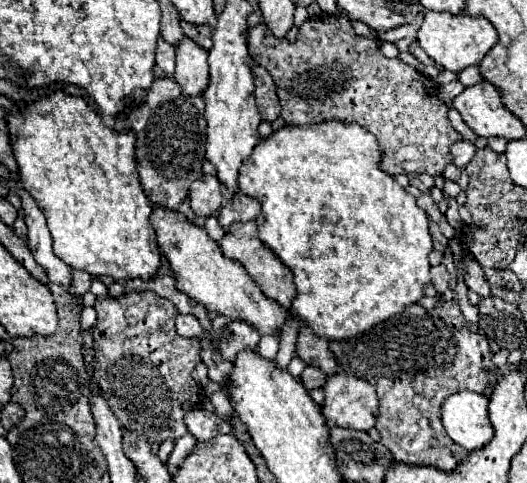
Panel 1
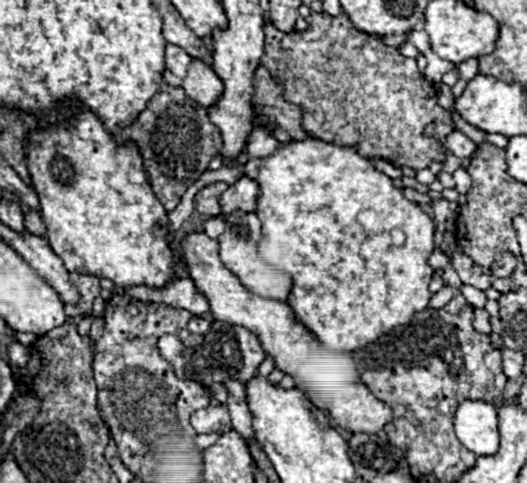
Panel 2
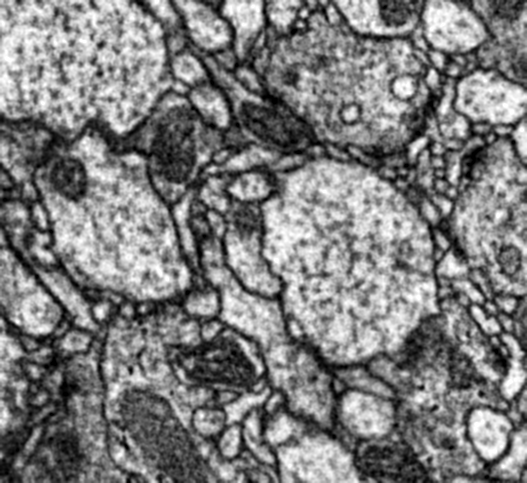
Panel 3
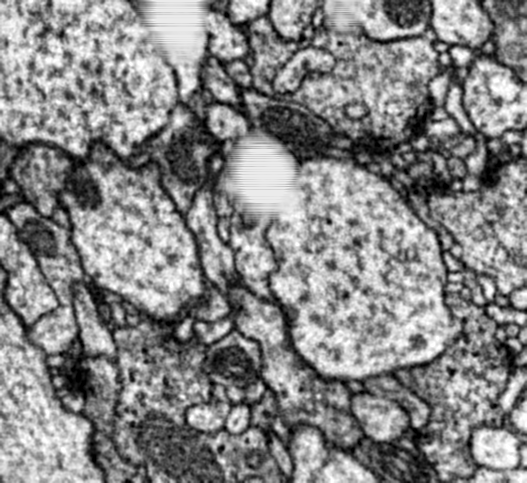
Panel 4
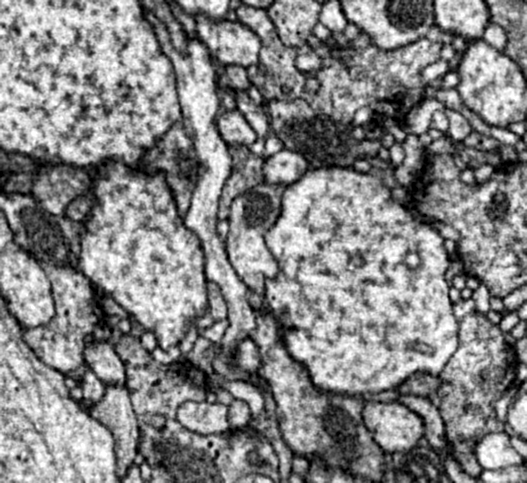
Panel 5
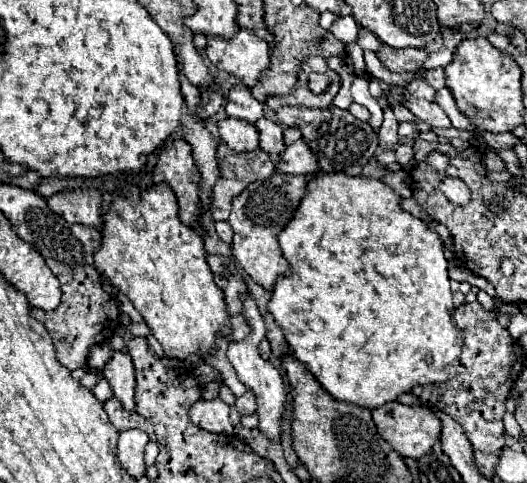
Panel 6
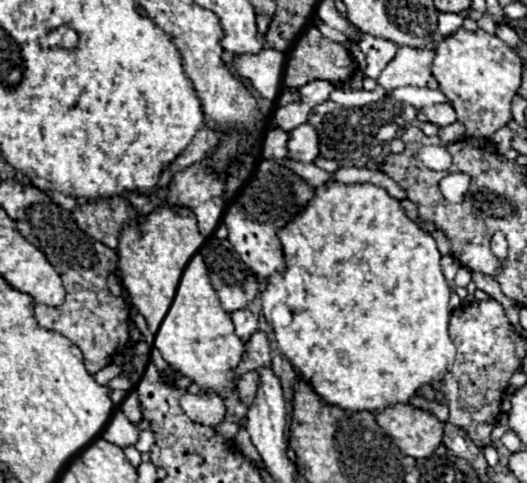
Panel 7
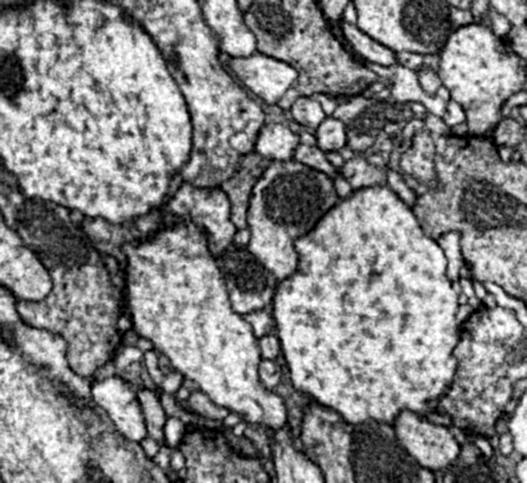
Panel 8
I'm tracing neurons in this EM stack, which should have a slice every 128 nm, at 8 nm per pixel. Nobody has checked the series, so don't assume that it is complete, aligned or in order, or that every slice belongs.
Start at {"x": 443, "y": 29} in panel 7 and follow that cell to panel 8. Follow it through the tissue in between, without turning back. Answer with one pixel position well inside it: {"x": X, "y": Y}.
{"x": 460, "y": 17}

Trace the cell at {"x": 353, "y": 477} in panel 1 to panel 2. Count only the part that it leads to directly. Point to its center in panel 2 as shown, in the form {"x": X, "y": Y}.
{"x": 381, "y": 464}

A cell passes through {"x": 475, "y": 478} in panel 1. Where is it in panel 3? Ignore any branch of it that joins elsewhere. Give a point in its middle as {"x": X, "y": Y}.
{"x": 525, "y": 439}

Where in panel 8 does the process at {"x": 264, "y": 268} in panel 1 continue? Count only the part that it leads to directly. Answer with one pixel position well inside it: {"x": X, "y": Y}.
{"x": 287, "y": 200}

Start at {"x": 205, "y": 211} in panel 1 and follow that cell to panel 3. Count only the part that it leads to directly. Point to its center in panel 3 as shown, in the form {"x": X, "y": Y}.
{"x": 214, "y": 195}

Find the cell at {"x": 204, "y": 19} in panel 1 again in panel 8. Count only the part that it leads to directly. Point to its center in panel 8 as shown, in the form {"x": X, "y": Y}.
{"x": 268, "y": 78}

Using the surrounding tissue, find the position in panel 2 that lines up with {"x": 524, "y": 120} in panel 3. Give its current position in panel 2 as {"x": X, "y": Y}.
{"x": 525, "y": 128}

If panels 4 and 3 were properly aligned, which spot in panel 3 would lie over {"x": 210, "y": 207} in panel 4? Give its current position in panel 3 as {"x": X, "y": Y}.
{"x": 205, "y": 203}

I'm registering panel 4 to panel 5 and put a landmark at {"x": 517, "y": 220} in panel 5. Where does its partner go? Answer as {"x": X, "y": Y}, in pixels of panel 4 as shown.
{"x": 519, "y": 223}

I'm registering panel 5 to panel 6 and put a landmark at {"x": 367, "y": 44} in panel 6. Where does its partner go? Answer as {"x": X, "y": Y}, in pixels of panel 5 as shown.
{"x": 366, "y": 46}

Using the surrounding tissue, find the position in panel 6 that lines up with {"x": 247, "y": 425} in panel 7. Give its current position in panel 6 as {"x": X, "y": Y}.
{"x": 254, "y": 429}

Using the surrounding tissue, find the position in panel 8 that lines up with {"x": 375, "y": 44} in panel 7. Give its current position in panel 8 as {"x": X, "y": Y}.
{"x": 385, "y": 53}

